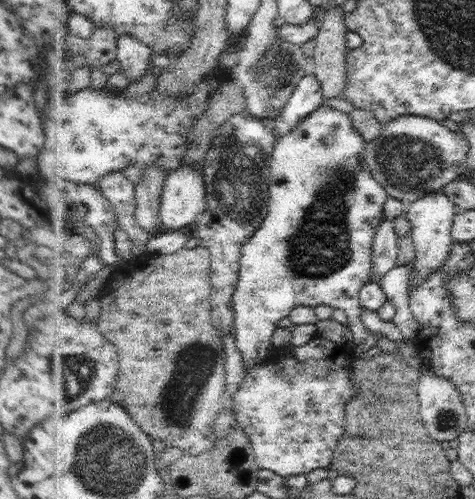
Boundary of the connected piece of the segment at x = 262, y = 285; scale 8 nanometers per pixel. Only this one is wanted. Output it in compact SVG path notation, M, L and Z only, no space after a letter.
M323 105L318 109L312 117L308 117L302 125L298 125L294 131L289 132L280 138L279 145L276 146L275 158L272 161L273 177L271 178L271 200L269 203L269 212L264 220L263 227L256 233L256 236L244 246L243 262L241 267L241 278L238 289L235 293L236 308L236 333L237 344L240 351L245 355L245 362L249 371L256 366L263 365L271 355L271 347L274 346L274 331L280 327L280 321L300 306L318 307L318 305L329 305L334 309L346 310L349 315L349 325L355 333L355 345L362 345L371 329L366 325L363 315L365 306L361 299L361 291L364 286L372 283L372 274L375 273L375 238L379 234L380 225L385 220L386 203L391 195L388 193L387 187L380 183L376 174L366 164L367 150L369 141L355 129L352 123L352 117L344 111L338 111L334 107Z

